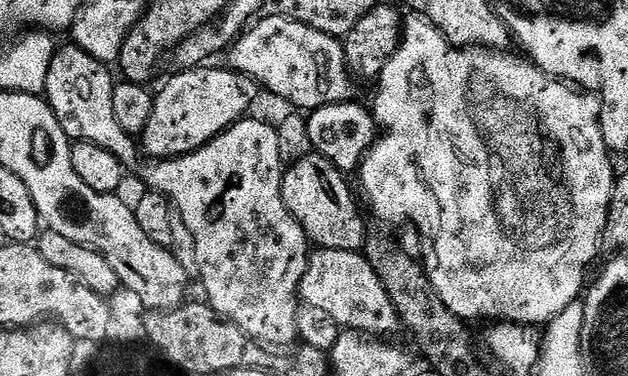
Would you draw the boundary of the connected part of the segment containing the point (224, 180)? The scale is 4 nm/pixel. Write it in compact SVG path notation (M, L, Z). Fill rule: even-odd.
M245 118L237 120L231 128L220 133L206 146L199 148L197 152L191 152L185 156L177 156L175 160L158 160L149 163L149 168L144 172L144 180L148 183L147 187L154 192L160 192L168 197L174 205L175 211L182 214L182 222L190 230L194 238L194 247L198 250L198 277L199 283L204 283L204 292L208 307L213 308L219 316L224 317L232 324L237 324L246 334L250 334L254 339L262 344L267 344L273 348L291 349L298 340L298 326L296 325L296 315L302 307L299 297L300 283L306 274L306 266L310 255L310 241L307 234L302 230L302 226L286 210L284 199L282 198L282 182L286 165L282 157L278 154L278 134L273 125L268 125L264 120L252 120Z

